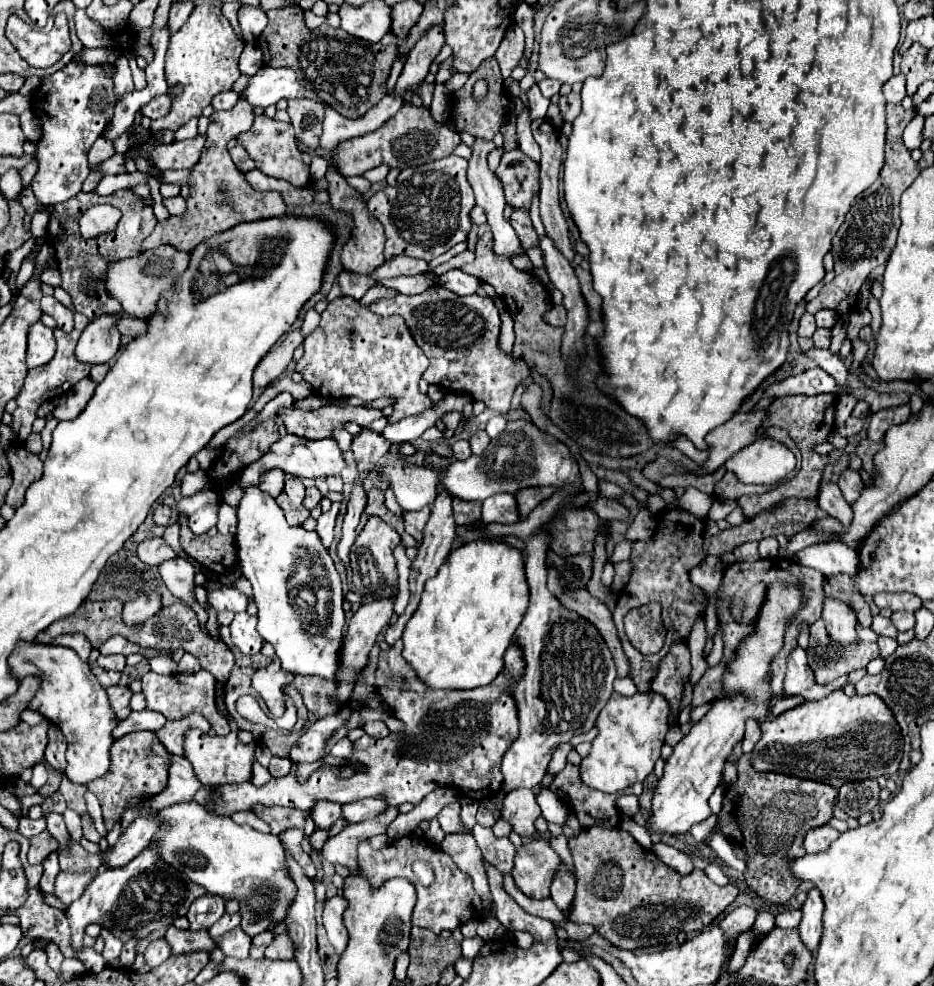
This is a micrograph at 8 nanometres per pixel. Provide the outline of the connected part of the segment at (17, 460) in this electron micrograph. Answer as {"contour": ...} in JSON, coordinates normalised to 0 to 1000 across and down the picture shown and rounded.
{"contour":[[[9,455],[9,468],[13,474],[13,494],[6,500],[6,510],[21,514],[26,510],[26,500],[32,490],[45,484],[45,468],[41,461],[30,459],[28,455]]]}

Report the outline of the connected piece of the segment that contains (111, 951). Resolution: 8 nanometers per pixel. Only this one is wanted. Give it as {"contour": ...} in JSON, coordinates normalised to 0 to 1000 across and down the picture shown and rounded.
{"contour":[[[109,938],[109,946],[107,946],[107,948],[109,948],[111,954],[113,954],[113,960],[111,960],[109,971],[113,973],[113,977],[118,977],[122,971],[128,969],[128,965],[131,965],[131,954],[128,954],[126,950],[122,950],[111,938]]]}

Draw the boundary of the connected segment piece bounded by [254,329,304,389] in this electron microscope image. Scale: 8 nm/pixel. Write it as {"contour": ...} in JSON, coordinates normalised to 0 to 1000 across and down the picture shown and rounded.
{"contour":[[[313,334],[310,338],[306,338],[302,348],[296,354],[291,354],[289,358],[285,358],[285,362],[281,362],[281,366],[272,374],[272,392],[283,395],[285,390],[293,388],[306,376],[306,372],[313,366],[315,354],[323,346],[325,346],[325,342],[321,340],[321,334]]]}

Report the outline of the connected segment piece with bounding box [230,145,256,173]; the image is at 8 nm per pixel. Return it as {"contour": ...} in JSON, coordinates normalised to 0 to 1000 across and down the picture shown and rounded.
{"contour":[[[253,147],[251,151],[246,151],[246,159],[248,159],[251,167],[253,167],[259,175],[266,175],[266,173],[270,173],[270,171],[274,169],[272,163],[268,161],[268,157],[263,155],[263,151],[259,151],[259,147]]]}

